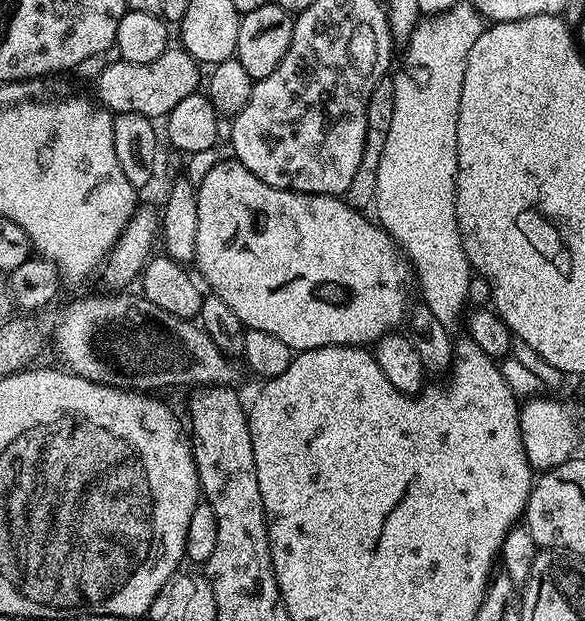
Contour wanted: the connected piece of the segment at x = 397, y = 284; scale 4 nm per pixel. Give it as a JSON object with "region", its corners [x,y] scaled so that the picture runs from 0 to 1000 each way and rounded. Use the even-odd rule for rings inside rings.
{"region":[[[391,258],[391,261],[369,261],[349,280],[349,288],[340,288],[335,303],[338,322],[338,386],[335,388],[335,414],[332,428],[342,433],[340,446],[352,456],[361,472],[371,473],[386,491],[400,501],[400,509],[415,519],[419,527],[441,535],[462,535],[462,541],[475,541],[482,554],[489,554],[501,564],[535,564],[552,557],[612,557],[627,559],[641,554],[658,538],[668,538],[677,525],[692,517],[697,486],[691,481],[691,465],[701,461],[701,424],[691,414],[674,385],[656,372],[655,364],[644,361],[634,349],[624,348],[617,340],[597,332],[586,317],[573,312],[513,312],[506,306],[484,306],[468,303],[441,283],[427,277],[412,261]]]}

